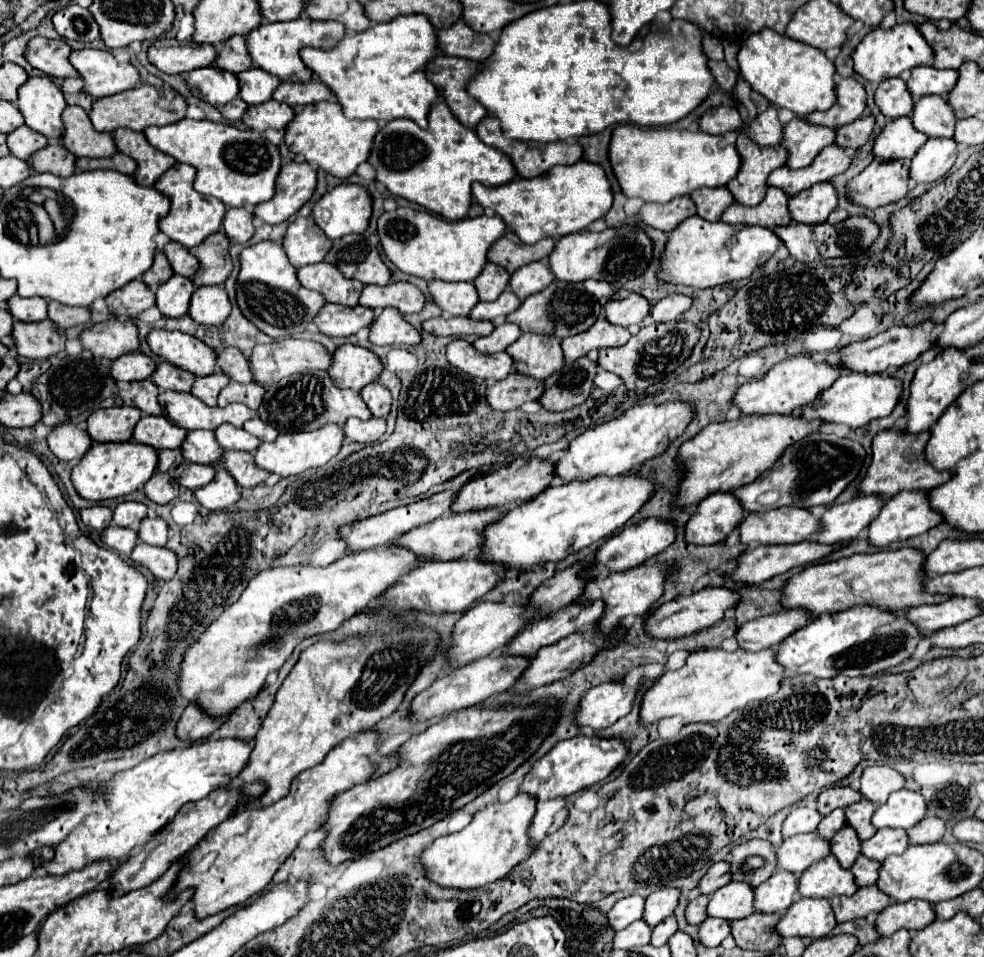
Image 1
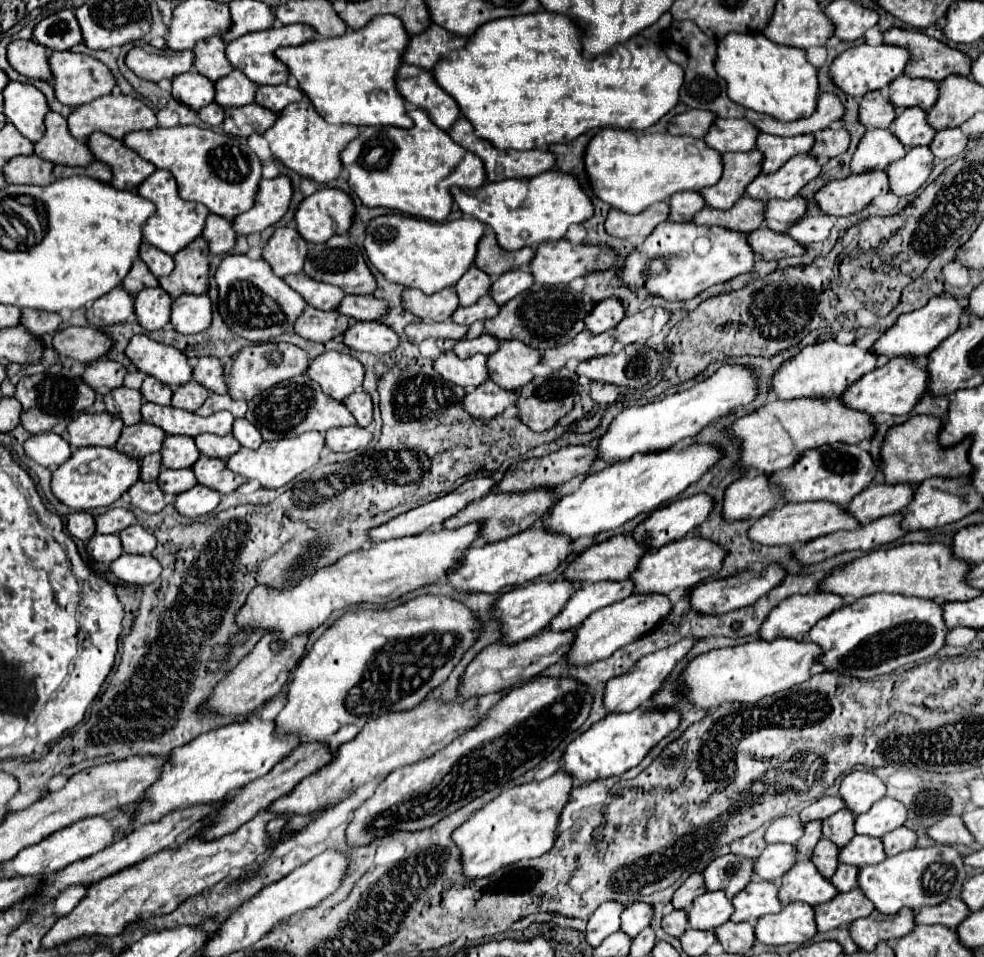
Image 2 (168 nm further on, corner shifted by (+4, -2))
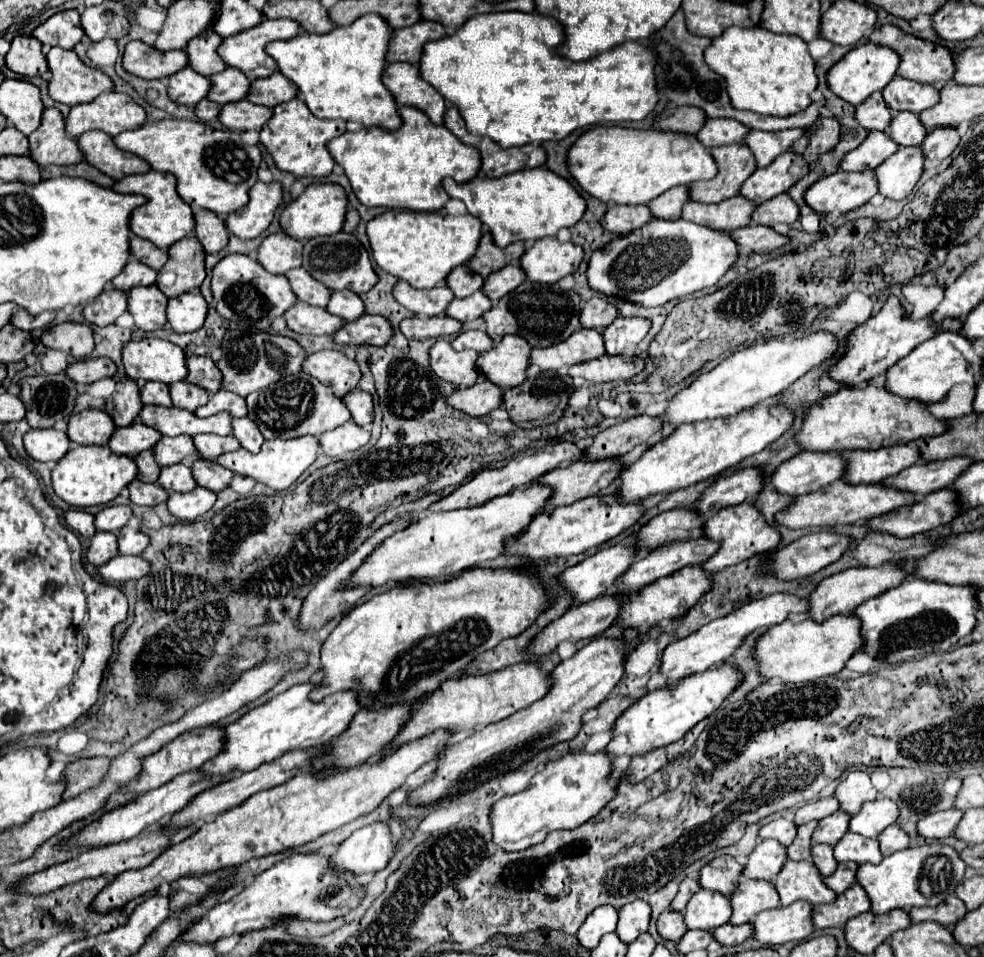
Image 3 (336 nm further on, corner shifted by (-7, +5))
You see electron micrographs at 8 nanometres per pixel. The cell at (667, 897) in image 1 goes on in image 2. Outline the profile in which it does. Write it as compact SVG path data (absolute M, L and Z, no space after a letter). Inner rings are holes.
M632 903L622 911L622 923L620 931L624 931L630 937L636 937L644 927L650 925L652 919L652 907L646 903Z

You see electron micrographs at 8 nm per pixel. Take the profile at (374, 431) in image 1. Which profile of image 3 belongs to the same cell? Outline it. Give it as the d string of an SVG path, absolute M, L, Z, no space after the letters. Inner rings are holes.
M347 422L347 424L337 426L335 430L319 436L321 450L329 456L341 456L345 452L353 452L353 450L365 446L369 440L371 440L371 432L357 426L355 422Z

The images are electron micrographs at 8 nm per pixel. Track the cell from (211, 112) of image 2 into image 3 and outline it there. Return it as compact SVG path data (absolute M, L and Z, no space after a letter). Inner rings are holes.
M203 98L201 104L195 106L195 114L199 116L201 122L215 120L219 116L219 112L221 112L221 106L217 102L213 102L213 100L207 100L207 98Z

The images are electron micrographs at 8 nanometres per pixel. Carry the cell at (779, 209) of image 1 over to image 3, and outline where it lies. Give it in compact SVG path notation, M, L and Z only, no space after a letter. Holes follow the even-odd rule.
M735 196L717 204L703 202L687 202L683 206L683 220L711 226L715 230L735 230L751 224L751 214L757 210L757 202L743 200L743 196Z

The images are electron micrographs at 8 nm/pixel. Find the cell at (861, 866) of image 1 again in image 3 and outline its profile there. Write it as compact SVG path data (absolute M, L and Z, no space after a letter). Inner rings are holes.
M841 862L837 866L837 870L829 878L825 878L825 884L831 886L837 894L845 892L855 882L857 882L857 864L855 862Z

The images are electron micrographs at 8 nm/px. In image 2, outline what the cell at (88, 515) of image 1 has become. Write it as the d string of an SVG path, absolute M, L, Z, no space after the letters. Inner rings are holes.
M70 513L66 517L66 529L72 537L80 541L88 541L96 531L94 517L90 513Z

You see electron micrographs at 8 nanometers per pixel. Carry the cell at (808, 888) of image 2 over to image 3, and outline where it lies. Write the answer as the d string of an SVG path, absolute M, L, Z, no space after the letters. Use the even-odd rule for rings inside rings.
M787 860L775 880L775 888L783 906L795 900L807 900L815 906L833 902L837 898L837 894L823 882L821 872L811 860Z

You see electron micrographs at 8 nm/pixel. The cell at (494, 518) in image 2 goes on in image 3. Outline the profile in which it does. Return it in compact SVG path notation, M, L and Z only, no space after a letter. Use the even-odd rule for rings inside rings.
M577 460L565 468L555 468L539 478L539 484L551 486L553 494L547 500L547 508L573 504L577 500L599 496L611 486L611 480L619 476L619 464L615 460Z

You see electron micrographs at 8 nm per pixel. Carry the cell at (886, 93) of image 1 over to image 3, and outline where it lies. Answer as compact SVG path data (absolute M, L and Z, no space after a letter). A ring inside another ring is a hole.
M875 92L863 104L857 106L855 118L867 130L887 130L887 126L893 120L893 112L883 102L883 94Z

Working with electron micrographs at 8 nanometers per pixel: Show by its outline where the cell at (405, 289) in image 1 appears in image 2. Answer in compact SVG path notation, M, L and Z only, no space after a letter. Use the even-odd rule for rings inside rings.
M346 295L336 311L350 317L352 321L374 321L388 311L388 305L382 299L374 299L372 295Z

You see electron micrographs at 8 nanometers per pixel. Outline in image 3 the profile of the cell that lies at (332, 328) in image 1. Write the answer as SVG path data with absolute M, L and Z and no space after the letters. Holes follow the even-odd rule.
M297 302L291 312L287 312L287 326L293 332L301 334L335 334L343 328L345 320L341 316L331 314L327 308L311 306L307 302Z

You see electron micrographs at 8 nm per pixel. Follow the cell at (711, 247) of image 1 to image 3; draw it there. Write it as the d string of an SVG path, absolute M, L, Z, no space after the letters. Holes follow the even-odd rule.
M657 218L593 252L587 268L587 280L597 292L653 308L675 298L685 298L703 288L713 288L737 260L739 246L727 230L713 230L683 218Z

